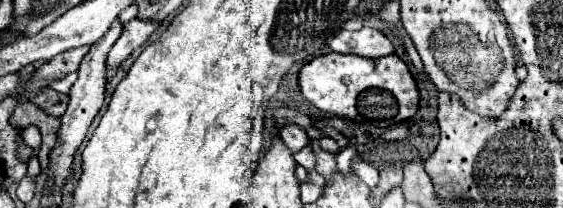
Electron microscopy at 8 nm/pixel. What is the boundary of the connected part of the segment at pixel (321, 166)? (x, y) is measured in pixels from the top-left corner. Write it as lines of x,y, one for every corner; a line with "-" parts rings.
312,140
312,146
314,146
314,152
316,152
316,172
320,176
324,176
326,180
330,180
330,176
338,170
336,156
328,154
328,152
322,152
320,146
318,146
318,140

